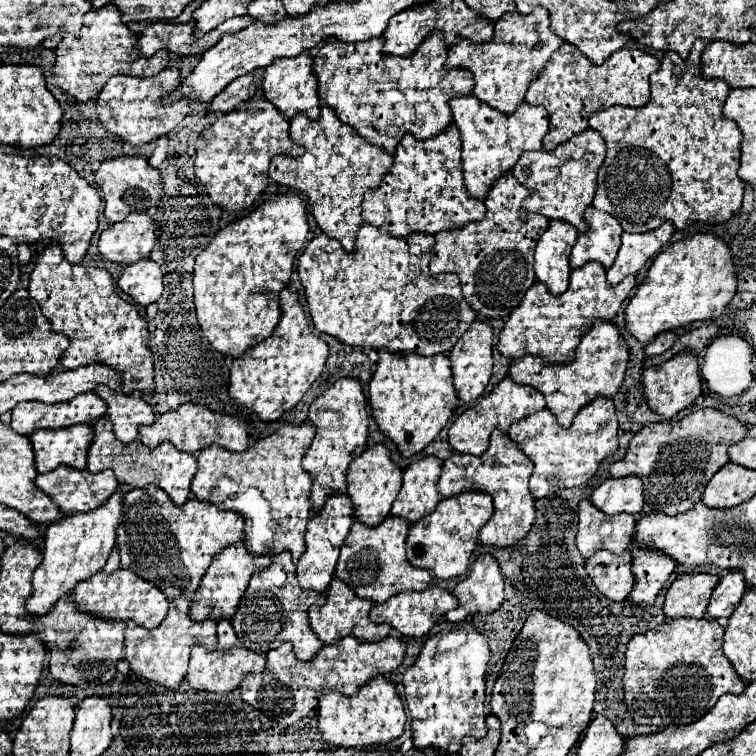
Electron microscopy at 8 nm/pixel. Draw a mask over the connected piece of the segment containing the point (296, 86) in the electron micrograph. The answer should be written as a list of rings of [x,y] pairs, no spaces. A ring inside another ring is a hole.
[[[302,52],[296,58],[282,58],[270,64],[264,70],[264,96],[282,112],[286,120],[292,120],[296,114],[306,114],[310,120],[320,118],[320,100],[316,92],[316,74],[312,72],[312,58],[308,52]]]

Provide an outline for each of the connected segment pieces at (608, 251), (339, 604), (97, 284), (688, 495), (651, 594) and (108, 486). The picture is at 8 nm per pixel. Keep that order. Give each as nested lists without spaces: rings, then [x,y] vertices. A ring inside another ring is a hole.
[[[594,206],[584,212],[584,220],[588,222],[588,232],[578,236],[578,242],[570,254],[570,266],[580,268],[594,260],[604,268],[610,268],[620,248],[622,228],[618,220],[606,212],[596,210]]]
[[[338,578],[332,580],[330,588],[328,588],[328,596],[326,596],[326,604],[324,606],[312,606],[308,610],[310,616],[310,628],[312,632],[322,640],[322,644],[334,644],[338,640],[342,640],[344,636],[354,636],[360,642],[378,642],[382,638],[388,636],[390,632],[390,624],[372,624],[368,620],[368,612],[372,608],[370,600],[360,600],[344,582],[340,582]]]
[[[52,242],[36,260],[28,290],[50,320],[52,332],[70,338],[70,346],[60,360],[62,368],[74,370],[86,364],[106,364],[122,374],[122,392],[152,394],[156,390],[146,320],[132,304],[120,300],[108,270],[70,264],[62,248]]]
[[[704,408],[688,414],[678,422],[656,422],[644,426],[632,436],[626,456],[610,466],[614,478],[638,476],[644,482],[646,504],[664,514],[682,514],[690,510],[706,490],[710,478],[728,464],[728,446],[740,442],[748,428],[736,418],[714,408]]]
[[[632,548],[632,574],[634,574],[634,590],[628,594],[632,604],[652,604],[666,584],[670,574],[676,568],[676,562],[664,556],[662,552],[650,548]]]
[[[60,466],[60,468],[56,468],[56,472],[38,474],[36,486],[42,492],[46,492],[52,500],[56,500],[60,510],[68,516],[68,514],[76,514],[76,512],[90,512],[90,510],[98,508],[100,504],[104,504],[104,500],[108,500],[108,496],[112,496],[112,492],[116,492],[118,480],[112,474],[112,470],[102,470],[98,474],[92,474],[88,470]]]

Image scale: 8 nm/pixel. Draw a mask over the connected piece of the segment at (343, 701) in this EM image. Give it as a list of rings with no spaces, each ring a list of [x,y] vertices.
[[[376,676],[368,686],[352,698],[340,692],[328,692],[320,696],[318,706],[318,730],[326,744],[334,748],[358,748],[358,746],[378,746],[388,744],[394,738],[402,736],[406,724],[406,714],[400,696],[392,682],[384,676]]]

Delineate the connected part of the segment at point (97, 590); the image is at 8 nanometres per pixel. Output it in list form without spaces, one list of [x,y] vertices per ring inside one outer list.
[[[116,570],[114,574],[98,572],[90,580],[80,582],[74,590],[74,604],[80,612],[92,614],[102,620],[132,620],[142,628],[154,630],[168,614],[166,596],[150,582],[136,576],[132,570]]]

